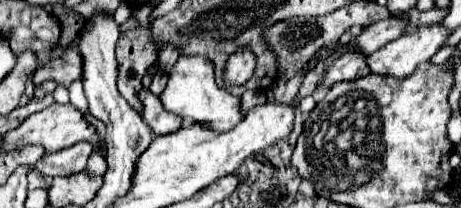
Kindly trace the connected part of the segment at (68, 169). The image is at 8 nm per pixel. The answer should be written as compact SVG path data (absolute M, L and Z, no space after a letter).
M78 142L70 148L52 152L52 154L44 154L36 164L34 170L42 172L44 176L70 176L76 172L82 172L86 168L86 160L92 152L92 144L90 142Z

